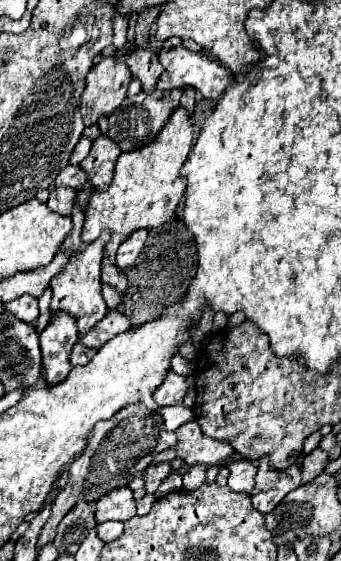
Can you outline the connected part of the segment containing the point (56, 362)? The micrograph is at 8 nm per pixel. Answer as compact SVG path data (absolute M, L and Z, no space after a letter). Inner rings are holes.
M52 312L48 326L40 332L42 376L48 384L62 382L70 372L70 350L78 342L76 320L68 312Z

